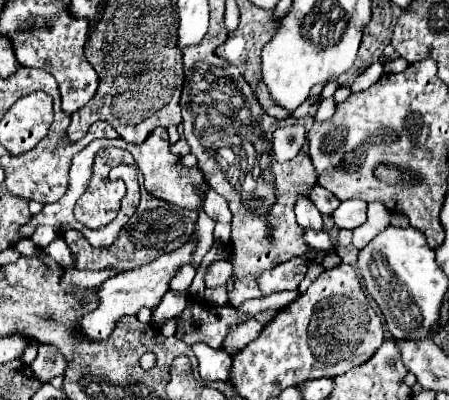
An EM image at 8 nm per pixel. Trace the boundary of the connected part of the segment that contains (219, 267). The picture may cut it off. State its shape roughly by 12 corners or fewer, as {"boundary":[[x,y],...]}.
{"boundary":[[217,260],[205,272],[205,286],[219,288],[233,274],[231,262]]}

